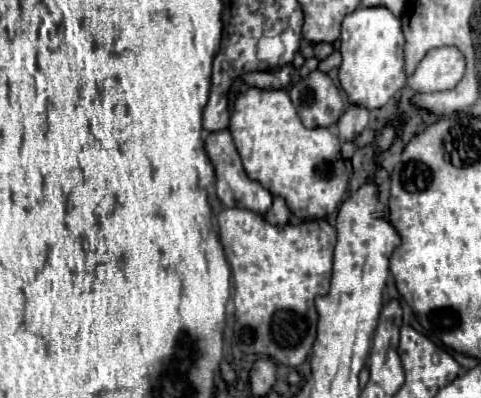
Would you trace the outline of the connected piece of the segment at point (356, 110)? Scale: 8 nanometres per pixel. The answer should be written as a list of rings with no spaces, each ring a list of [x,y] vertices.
[[[349,104],[347,110],[343,112],[343,116],[339,118],[339,140],[353,140],[357,134],[363,132],[363,128],[367,126],[367,118],[369,118],[369,110],[357,104]]]

